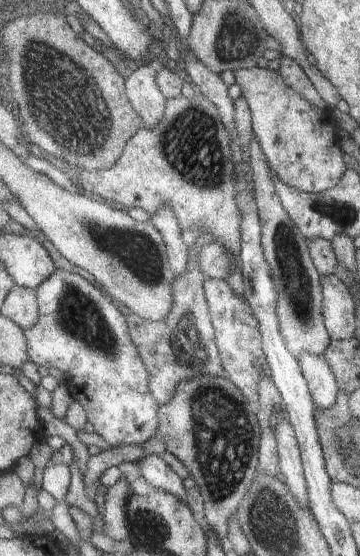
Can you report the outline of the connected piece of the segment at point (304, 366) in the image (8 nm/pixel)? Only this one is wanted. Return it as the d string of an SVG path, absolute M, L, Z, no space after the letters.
M303 350L299 356L299 363L318 410L332 408L337 403L341 390L326 355Z

